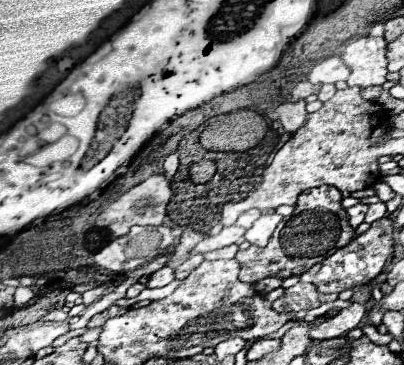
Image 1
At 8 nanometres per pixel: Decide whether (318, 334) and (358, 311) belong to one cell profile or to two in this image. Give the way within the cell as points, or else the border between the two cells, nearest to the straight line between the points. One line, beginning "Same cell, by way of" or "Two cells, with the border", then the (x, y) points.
Same cell, by way of (339, 321)

